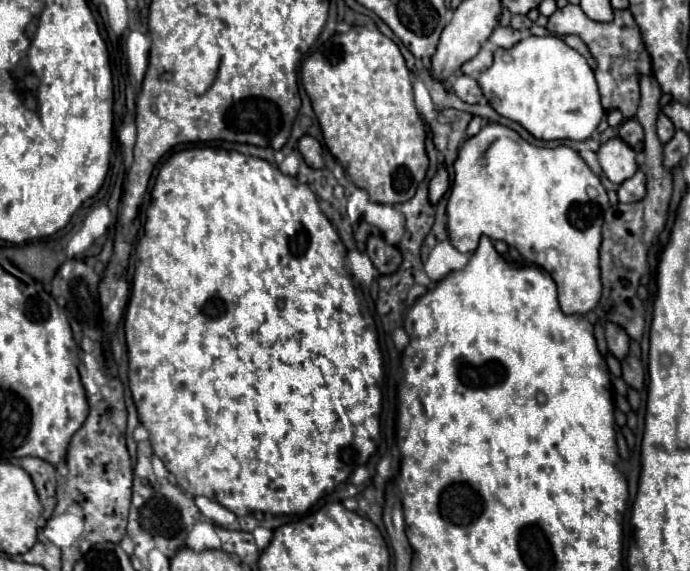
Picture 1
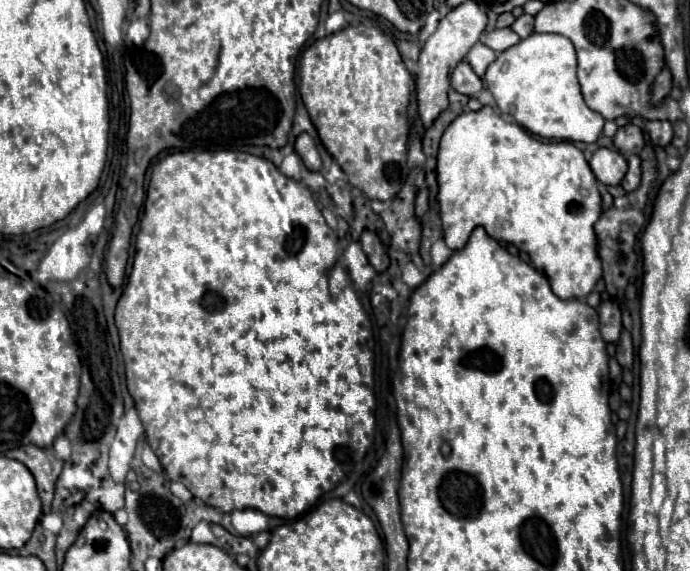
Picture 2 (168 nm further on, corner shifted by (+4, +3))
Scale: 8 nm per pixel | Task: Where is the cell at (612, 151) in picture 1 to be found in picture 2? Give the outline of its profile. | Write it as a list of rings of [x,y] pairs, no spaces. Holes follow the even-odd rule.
[[[599,148],[589,160],[589,166],[599,182],[613,186],[617,186],[627,172],[627,160],[613,148]]]

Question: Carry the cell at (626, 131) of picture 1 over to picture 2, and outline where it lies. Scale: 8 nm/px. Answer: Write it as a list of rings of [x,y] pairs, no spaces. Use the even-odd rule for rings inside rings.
[[[625,124],[617,130],[613,142],[615,148],[623,154],[623,156],[631,156],[631,154],[639,154],[643,150],[643,130],[637,124]]]

